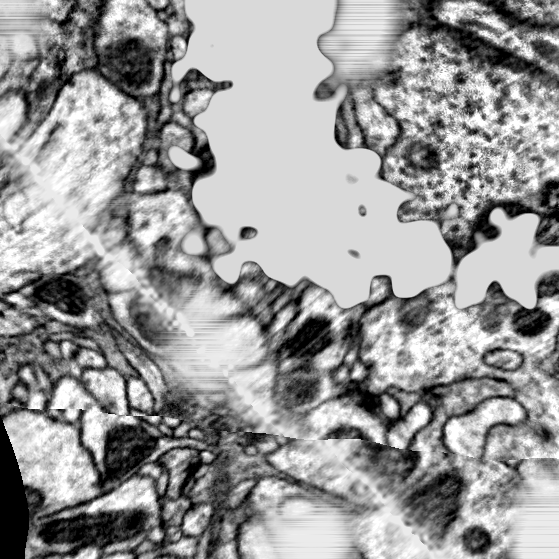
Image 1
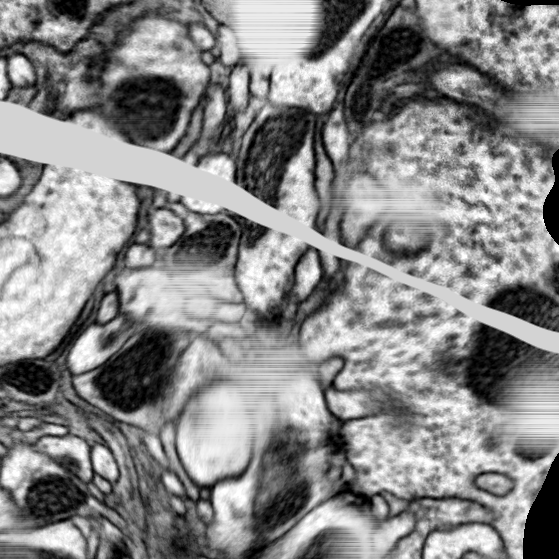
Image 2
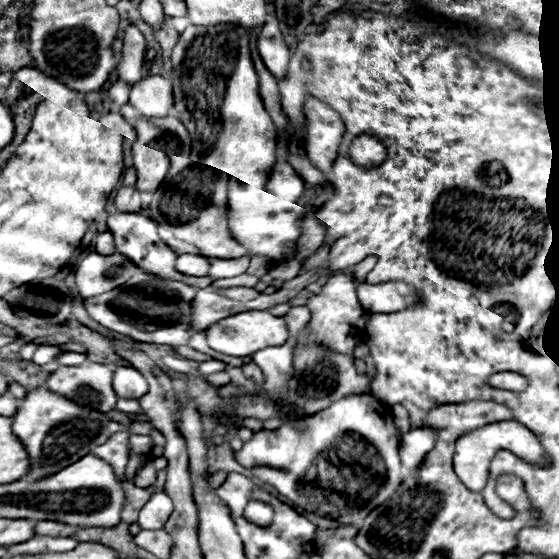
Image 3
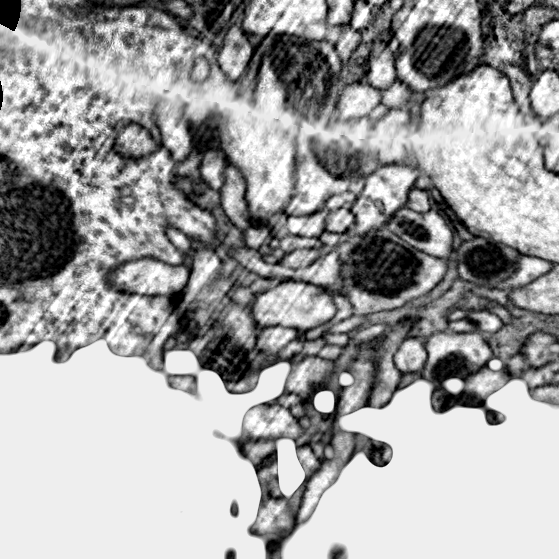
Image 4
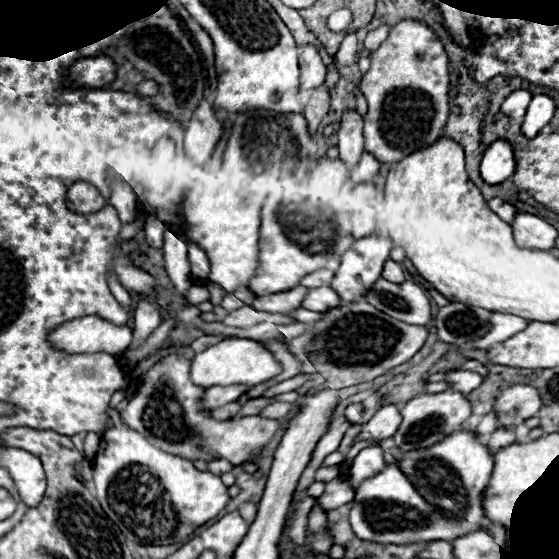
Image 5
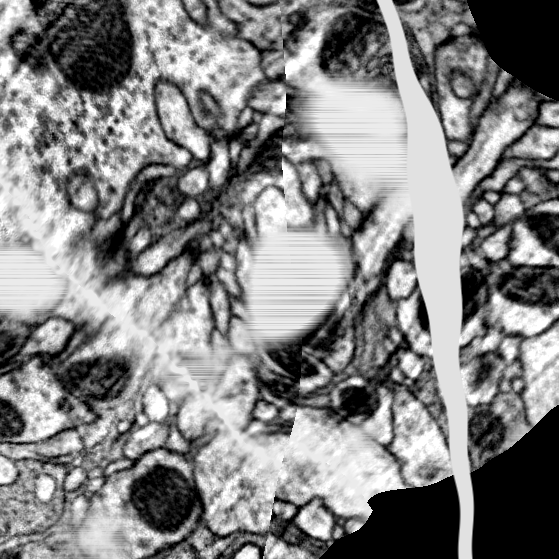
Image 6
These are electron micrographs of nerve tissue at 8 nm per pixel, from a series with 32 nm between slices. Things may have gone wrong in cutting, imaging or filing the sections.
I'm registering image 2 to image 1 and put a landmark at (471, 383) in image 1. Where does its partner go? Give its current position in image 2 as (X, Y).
(459, 503)

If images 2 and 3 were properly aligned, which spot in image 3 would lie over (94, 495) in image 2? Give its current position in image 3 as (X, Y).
(117, 419)

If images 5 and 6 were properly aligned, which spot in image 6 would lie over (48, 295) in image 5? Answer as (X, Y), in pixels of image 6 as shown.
(130, 104)

